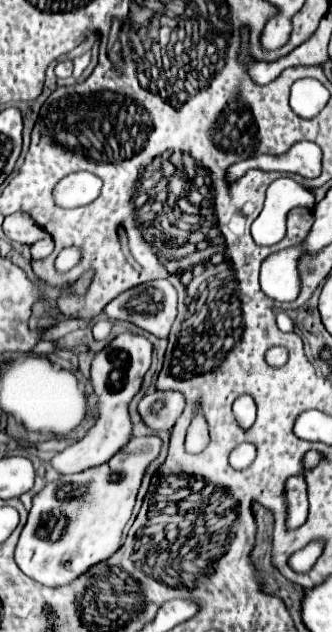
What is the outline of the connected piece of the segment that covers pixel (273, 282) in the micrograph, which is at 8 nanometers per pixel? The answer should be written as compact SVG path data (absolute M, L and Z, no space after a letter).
M283 249L269 255L261 265L261 289L267 297L289 303L299 295L297 259L303 249Z

